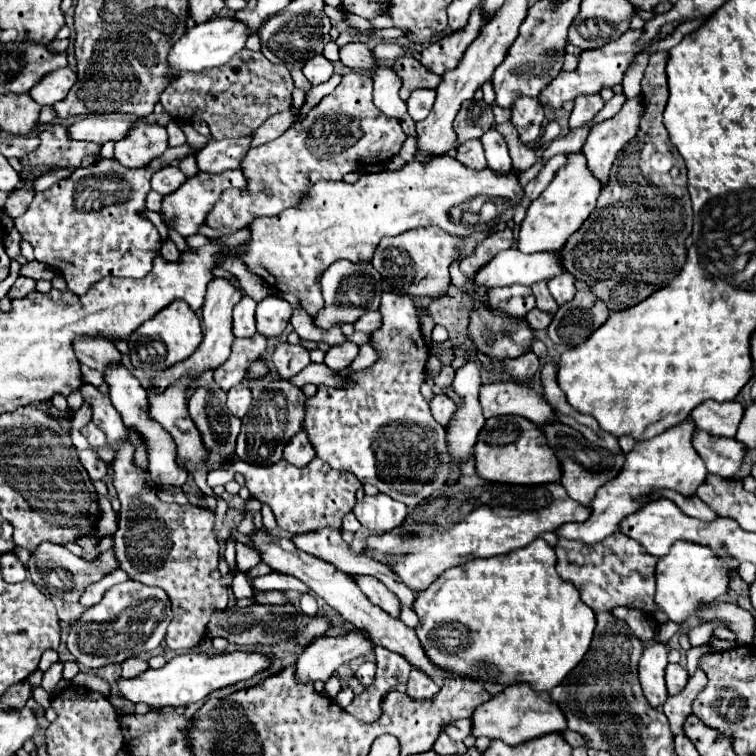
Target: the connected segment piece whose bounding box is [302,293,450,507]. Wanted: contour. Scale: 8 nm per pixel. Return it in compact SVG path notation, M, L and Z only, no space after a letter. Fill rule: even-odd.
M384 293L380 303L380 313L382 313L382 327L370 335L370 343L378 353L376 363L364 371L350 371L344 387L320 385L316 395L304 401L302 429L308 433L308 439L316 455L322 461L326 461L330 467L350 471L360 479L360 483L370 483L378 487L380 493L404 501L408 507L416 507L420 499L440 489L440 483L444 483L448 477L448 465L450 465L444 441L444 427L434 421L434 417L430 415L428 401L420 393L430 349L420 331L416 305L408 295ZM394 423L400 425L400 429L386 429ZM402 425L406 427L420 425L420 429L402 429Z

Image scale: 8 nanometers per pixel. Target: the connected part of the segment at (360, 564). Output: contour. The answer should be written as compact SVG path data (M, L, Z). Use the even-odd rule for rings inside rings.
M324 527L324 529L320 529L320 531L310 531L310 533L302 533L302 535L292 535L292 541L294 541L294 545L296 545L298 549L308 551L308 553L312 553L314 557L332 563L336 569L340 569L340 571L344 571L344 573L348 573L348 575L374 575L376 579L380 579L380 581L400 599L402 605L412 607L412 601L416 599L416 593L410 591L410 589L402 583L402 579L400 579L392 569L388 569L386 565L382 565L382 563L370 559L370 557L364 555L364 553L354 553L354 551L350 549L350 545L342 539L342 531L340 531L340 529Z

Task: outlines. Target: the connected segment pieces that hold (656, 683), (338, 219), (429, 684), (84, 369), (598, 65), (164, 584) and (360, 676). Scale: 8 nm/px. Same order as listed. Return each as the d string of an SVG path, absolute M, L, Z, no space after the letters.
M654 641L648 645L640 657L640 683L644 695L652 707L660 707L668 699L668 691L664 685L664 669L668 665L670 645L662 641Z
M438 155L430 161L410 161L398 171L366 173L352 185L344 181L318 181L304 205L286 209L276 217L256 217L250 223L252 241L242 261L252 273L262 277L266 285L280 293L292 293L304 309L314 317L324 305L316 277L334 261L348 259L352 263L372 259L382 237L400 235L416 227L436 225L452 235L464 235L466 225L452 219L452 209L474 197L492 197L498 205L498 219L508 223L514 219L516 207L524 199L520 171L494 173L490 167L476 171L460 163L452 155Z
M416 667L410 671L410 679L408 679L408 689L406 689L406 693L408 693L412 699L416 699L416 701L420 701L420 699L430 699L430 697L434 697L438 691L440 691L440 685L438 685L432 677L428 677L426 673L420 673Z
M81 365L82 378L85 382L98 387L104 395L109 395L108 385L104 381L104 375L102 372L99 372L94 369L90 369L88 366Z
M628 31L618 41L610 41L608 45L604 45L600 49L582 51L578 57L578 67L574 71L560 71L558 77L540 91L538 101L542 105L550 105L552 109L560 109L566 101L574 101L580 95L594 95L594 93L600 93L602 87L614 87L614 85L622 83L622 75L624 75L628 63L634 59L636 53L642 51L642 49L636 49L636 45L634 45L636 37L640 37L640 31Z
M128 443L120 445L112 469L114 487L122 503L122 521L114 533L114 549L116 557L120 557L120 567L132 579L162 587L168 593L174 617L166 631L166 645L174 651L192 649L200 643L210 615L228 605L226 585L210 577L210 571L218 567L220 549L214 535L214 513L192 503L162 503L156 497L156 485L152 485L148 473L132 465L132 445Z
M366 661L360 665L360 669L356 671L356 679L364 685L370 687L374 683L374 675L376 675L376 663L374 661Z

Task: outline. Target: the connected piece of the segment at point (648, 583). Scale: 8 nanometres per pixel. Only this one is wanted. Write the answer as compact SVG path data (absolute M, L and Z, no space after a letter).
M614 533L608 543L602 541L598 545L576 545L576 547L562 547L572 541L560 539L556 545L556 571L562 579L570 581L578 591L586 605L590 605L596 613L604 613L608 609L614 609L618 605L630 605L636 609L646 611L652 615L658 623L664 623L664 613L660 613L654 605L654 571L656 557L648 555L642 545L638 545L634 539Z

